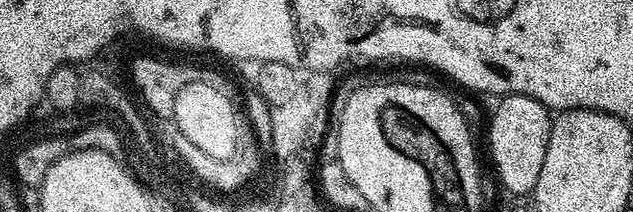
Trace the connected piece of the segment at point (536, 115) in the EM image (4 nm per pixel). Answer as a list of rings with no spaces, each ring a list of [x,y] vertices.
[[[504,94],[498,99],[499,102],[495,106],[495,111],[491,114],[491,127],[487,130],[487,142],[491,145],[491,162],[495,165],[495,174],[499,177],[499,182],[508,191],[508,195],[530,195],[537,184],[537,176],[541,176],[541,164],[545,160],[545,148],[549,148],[549,132],[551,131],[551,123],[553,121],[552,111],[543,106],[537,100],[533,100],[533,96],[521,96],[520,94]]]

